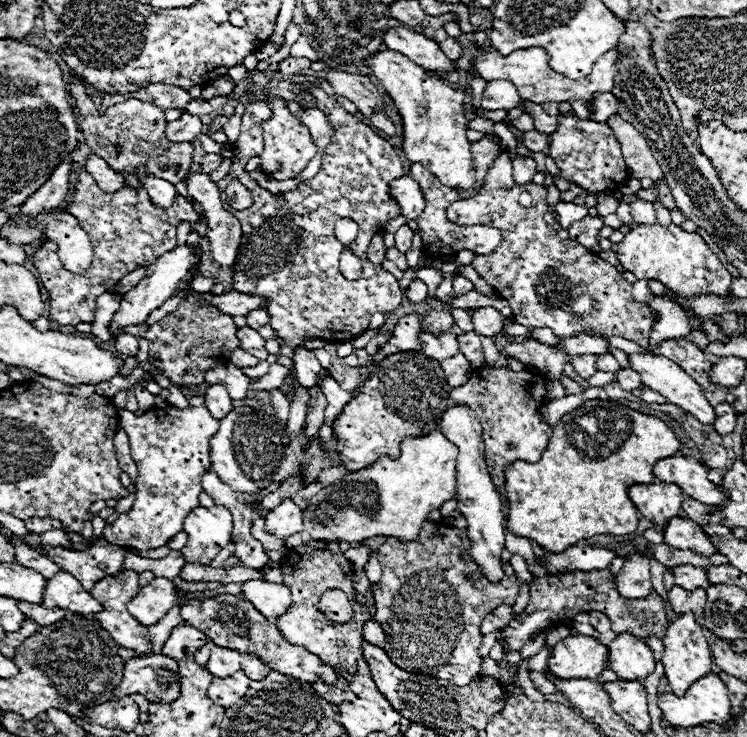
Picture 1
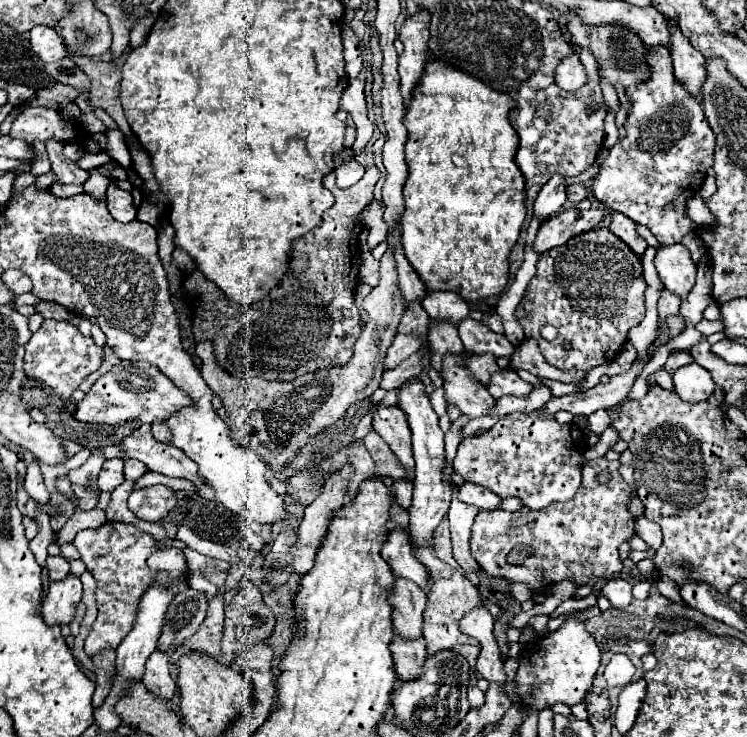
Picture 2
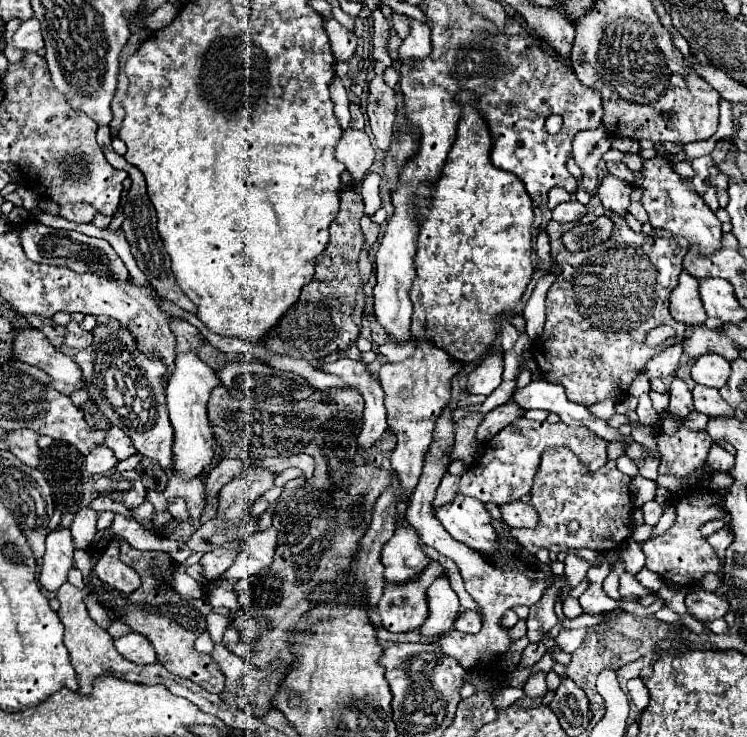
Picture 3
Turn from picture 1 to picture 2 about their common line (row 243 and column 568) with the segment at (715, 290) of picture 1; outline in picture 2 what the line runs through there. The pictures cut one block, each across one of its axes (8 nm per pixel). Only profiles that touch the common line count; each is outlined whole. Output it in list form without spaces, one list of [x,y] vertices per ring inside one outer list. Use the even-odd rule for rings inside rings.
[[[570,618],[556,632],[548,634],[546,638],[536,638],[536,644],[530,644],[530,650],[526,650],[520,656],[520,668],[518,668],[518,674],[516,674],[516,682],[518,682],[516,692],[520,696],[530,696],[530,706],[538,708],[538,710],[542,710],[544,706],[554,706],[556,702],[564,702],[568,706],[574,706],[578,702],[584,702],[584,696],[588,694],[588,688],[592,686],[592,680],[594,680],[598,666],[600,666],[598,644],[586,632],[582,622]]]

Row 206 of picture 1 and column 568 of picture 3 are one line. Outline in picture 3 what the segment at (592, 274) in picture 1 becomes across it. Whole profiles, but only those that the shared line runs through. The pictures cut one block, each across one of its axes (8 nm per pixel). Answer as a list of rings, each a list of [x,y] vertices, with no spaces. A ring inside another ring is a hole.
[[[564,446],[548,448],[542,454],[530,490],[530,504],[538,512],[538,524],[534,528],[512,528],[510,536],[530,554],[536,554],[540,548],[554,554],[570,548],[590,548],[596,552],[616,550],[632,536],[630,482],[632,478],[622,474],[612,460],[608,460],[600,470],[590,472],[572,450]],[[570,520],[580,524],[576,532],[568,530]]]

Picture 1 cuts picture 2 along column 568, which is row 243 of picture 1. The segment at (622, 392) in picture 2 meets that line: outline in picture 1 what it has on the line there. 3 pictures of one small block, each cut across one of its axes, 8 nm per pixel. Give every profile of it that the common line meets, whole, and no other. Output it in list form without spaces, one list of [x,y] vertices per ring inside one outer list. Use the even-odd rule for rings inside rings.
[[[408,224],[402,226],[394,234],[394,248],[398,248],[402,254],[406,254],[412,248],[412,238],[414,238],[414,232],[408,228]]]

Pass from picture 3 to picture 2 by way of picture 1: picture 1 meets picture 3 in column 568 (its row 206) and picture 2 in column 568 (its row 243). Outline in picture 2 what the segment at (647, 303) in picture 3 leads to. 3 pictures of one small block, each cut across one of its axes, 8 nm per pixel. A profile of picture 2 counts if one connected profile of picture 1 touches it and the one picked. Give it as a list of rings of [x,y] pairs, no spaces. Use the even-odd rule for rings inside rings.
[[[596,228],[584,234],[570,238],[566,244],[544,252],[536,264],[536,276],[528,284],[528,294],[520,302],[520,312],[524,314],[522,328],[526,336],[534,336],[540,344],[540,352],[546,362],[560,370],[582,370],[590,372],[594,366],[608,364],[616,360],[624,344],[628,342],[628,330],[638,326],[644,320],[644,292],[648,288],[642,272],[642,262],[638,256],[624,244],[618,236],[614,236],[608,228]],[[544,324],[552,324],[558,330],[558,338],[554,342],[546,342],[540,336],[540,328]],[[570,340],[572,350],[562,350],[562,342]]]

